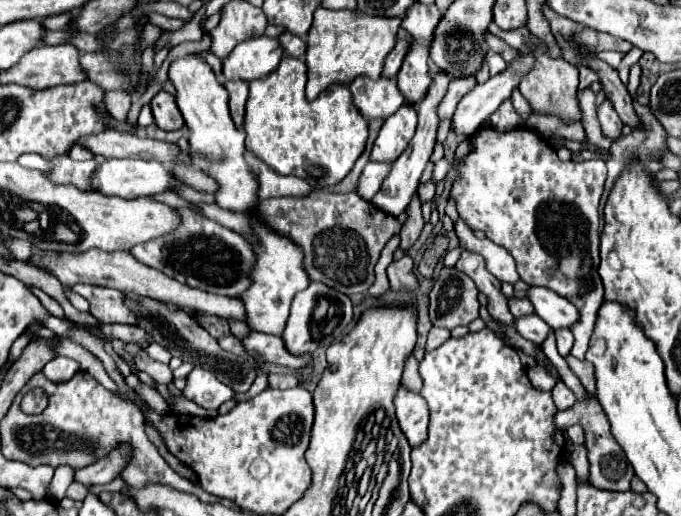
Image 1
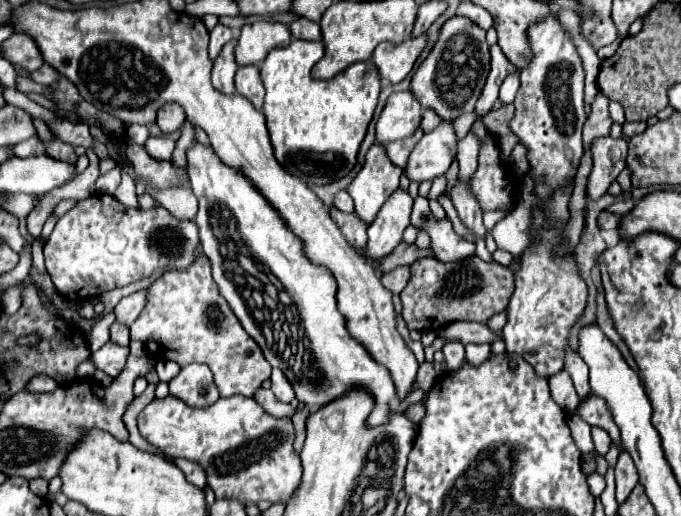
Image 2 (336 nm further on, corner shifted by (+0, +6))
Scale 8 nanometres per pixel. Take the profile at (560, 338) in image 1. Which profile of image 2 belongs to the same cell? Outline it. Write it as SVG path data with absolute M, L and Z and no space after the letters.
M568 348L568 358L566 358L566 372L570 374L574 386L576 386L576 392L578 392L578 400L584 402L592 390L590 390L590 384L588 384L588 366L586 362Z

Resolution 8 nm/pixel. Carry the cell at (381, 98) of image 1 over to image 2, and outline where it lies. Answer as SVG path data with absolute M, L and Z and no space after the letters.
M414 36L400 44L394 42L382 42L372 56L372 62L378 66L382 80L388 80L390 84L396 84L404 80L410 70L414 68L418 56L428 44L428 36Z

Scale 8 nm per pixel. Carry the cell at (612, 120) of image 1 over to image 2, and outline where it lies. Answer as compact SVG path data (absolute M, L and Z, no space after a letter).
M604 138L596 140L592 146L594 154L594 168L588 178L588 198L598 200L602 194L606 194L608 186L618 178L618 174L624 170L624 156L626 156L626 140L624 138Z

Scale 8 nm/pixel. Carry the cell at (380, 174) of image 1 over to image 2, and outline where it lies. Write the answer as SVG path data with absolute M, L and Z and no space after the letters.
M338 192L334 198L334 208L340 212L352 212L352 198L348 196L348 192Z

